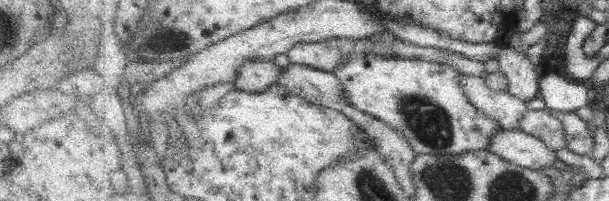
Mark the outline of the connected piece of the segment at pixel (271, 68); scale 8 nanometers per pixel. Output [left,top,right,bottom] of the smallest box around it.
[234,60,282,93]

